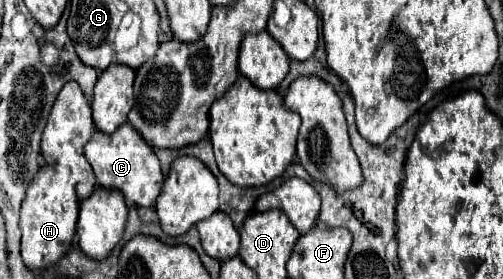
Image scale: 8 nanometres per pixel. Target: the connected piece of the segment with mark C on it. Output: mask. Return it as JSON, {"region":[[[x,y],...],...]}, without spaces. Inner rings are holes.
{"region":[[[129,122],[119,126],[113,134],[103,134],[97,130],[85,146],[85,156],[101,188],[121,192],[129,206],[137,206],[137,208],[155,206],[163,190],[163,172],[153,148],[147,142],[143,142],[139,132],[135,132],[135,128]]]}

